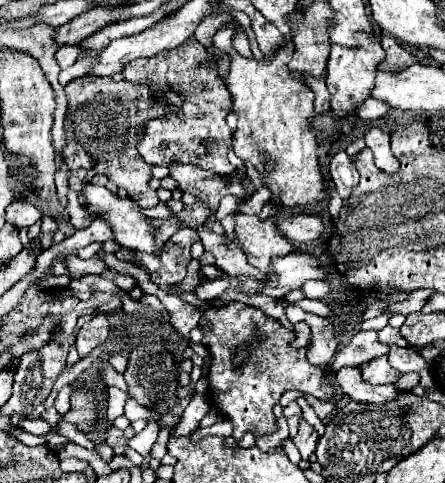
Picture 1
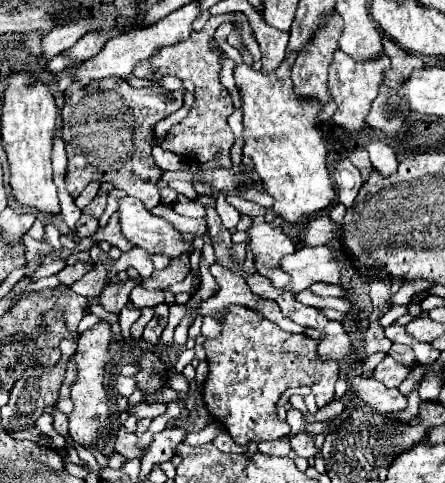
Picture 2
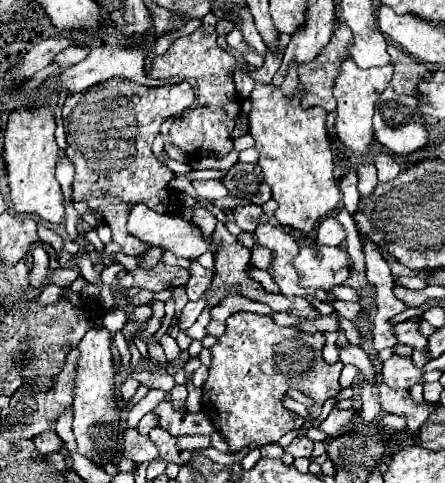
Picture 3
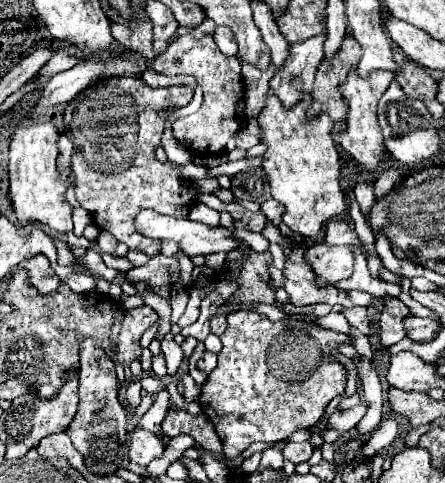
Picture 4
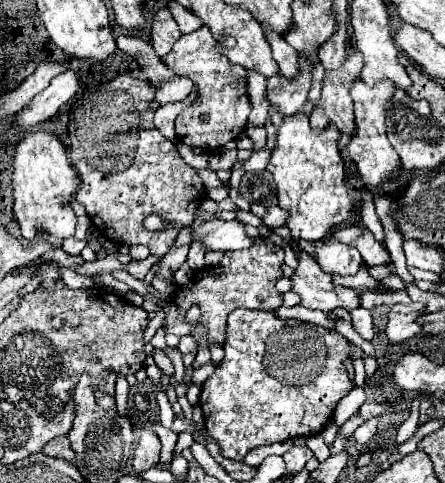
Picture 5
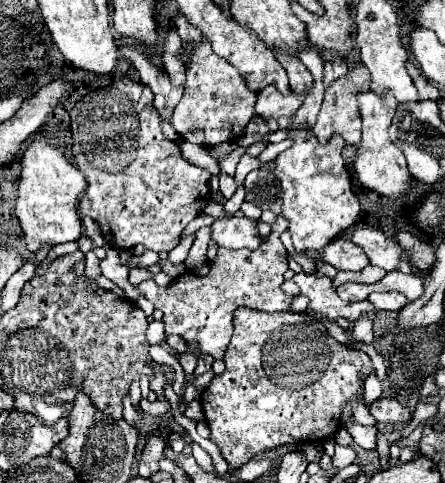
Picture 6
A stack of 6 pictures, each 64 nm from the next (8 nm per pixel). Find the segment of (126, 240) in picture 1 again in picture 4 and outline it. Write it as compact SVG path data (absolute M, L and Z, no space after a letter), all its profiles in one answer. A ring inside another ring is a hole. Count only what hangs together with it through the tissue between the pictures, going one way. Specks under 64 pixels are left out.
M140 210L136 220L134 220L134 228L136 232L140 232L142 236L154 238L154 240L174 240L180 248L180 252L184 252L186 256L198 256L198 254L212 254L212 252L230 252L236 248L234 236L218 226L218 228L210 228L206 224L200 222L192 222L188 218L174 218L174 216L162 216L158 212L152 210Z

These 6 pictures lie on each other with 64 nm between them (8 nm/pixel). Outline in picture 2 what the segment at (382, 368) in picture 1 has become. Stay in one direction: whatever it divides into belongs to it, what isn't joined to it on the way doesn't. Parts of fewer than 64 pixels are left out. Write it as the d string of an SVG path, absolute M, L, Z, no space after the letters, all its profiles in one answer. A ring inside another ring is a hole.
M386 356L378 366L376 366L376 370L372 372L372 378L376 378L376 380L380 380L384 386L388 386L388 388L396 388L406 376L408 376L408 368L406 366L402 366L402 364L398 364L398 362L394 362L390 356Z

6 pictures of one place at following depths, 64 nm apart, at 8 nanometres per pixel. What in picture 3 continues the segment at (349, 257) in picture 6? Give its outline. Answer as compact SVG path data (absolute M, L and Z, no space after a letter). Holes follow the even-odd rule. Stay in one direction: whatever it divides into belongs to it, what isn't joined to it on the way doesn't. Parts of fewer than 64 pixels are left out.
M304 246L292 266L304 288L332 288L350 276L348 252L330 246Z

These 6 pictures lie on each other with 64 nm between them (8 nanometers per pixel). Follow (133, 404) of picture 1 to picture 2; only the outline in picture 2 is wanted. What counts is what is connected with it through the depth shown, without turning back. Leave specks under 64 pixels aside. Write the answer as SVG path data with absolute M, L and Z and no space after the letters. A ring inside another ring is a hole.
M138 402L138 404L128 408L128 414L136 416L138 420L142 420L142 418L156 418L156 416L160 416L164 412L166 412L164 404L148 404L148 402Z

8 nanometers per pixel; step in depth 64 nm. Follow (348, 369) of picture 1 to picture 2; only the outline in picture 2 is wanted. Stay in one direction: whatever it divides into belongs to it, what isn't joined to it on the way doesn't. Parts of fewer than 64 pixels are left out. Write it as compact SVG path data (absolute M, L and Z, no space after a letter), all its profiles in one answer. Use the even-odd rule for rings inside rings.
M354 376L348 380L348 384L358 400L362 400L364 404L382 414L400 412L406 408L406 396L402 396L398 388L386 388L382 382L364 376Z

